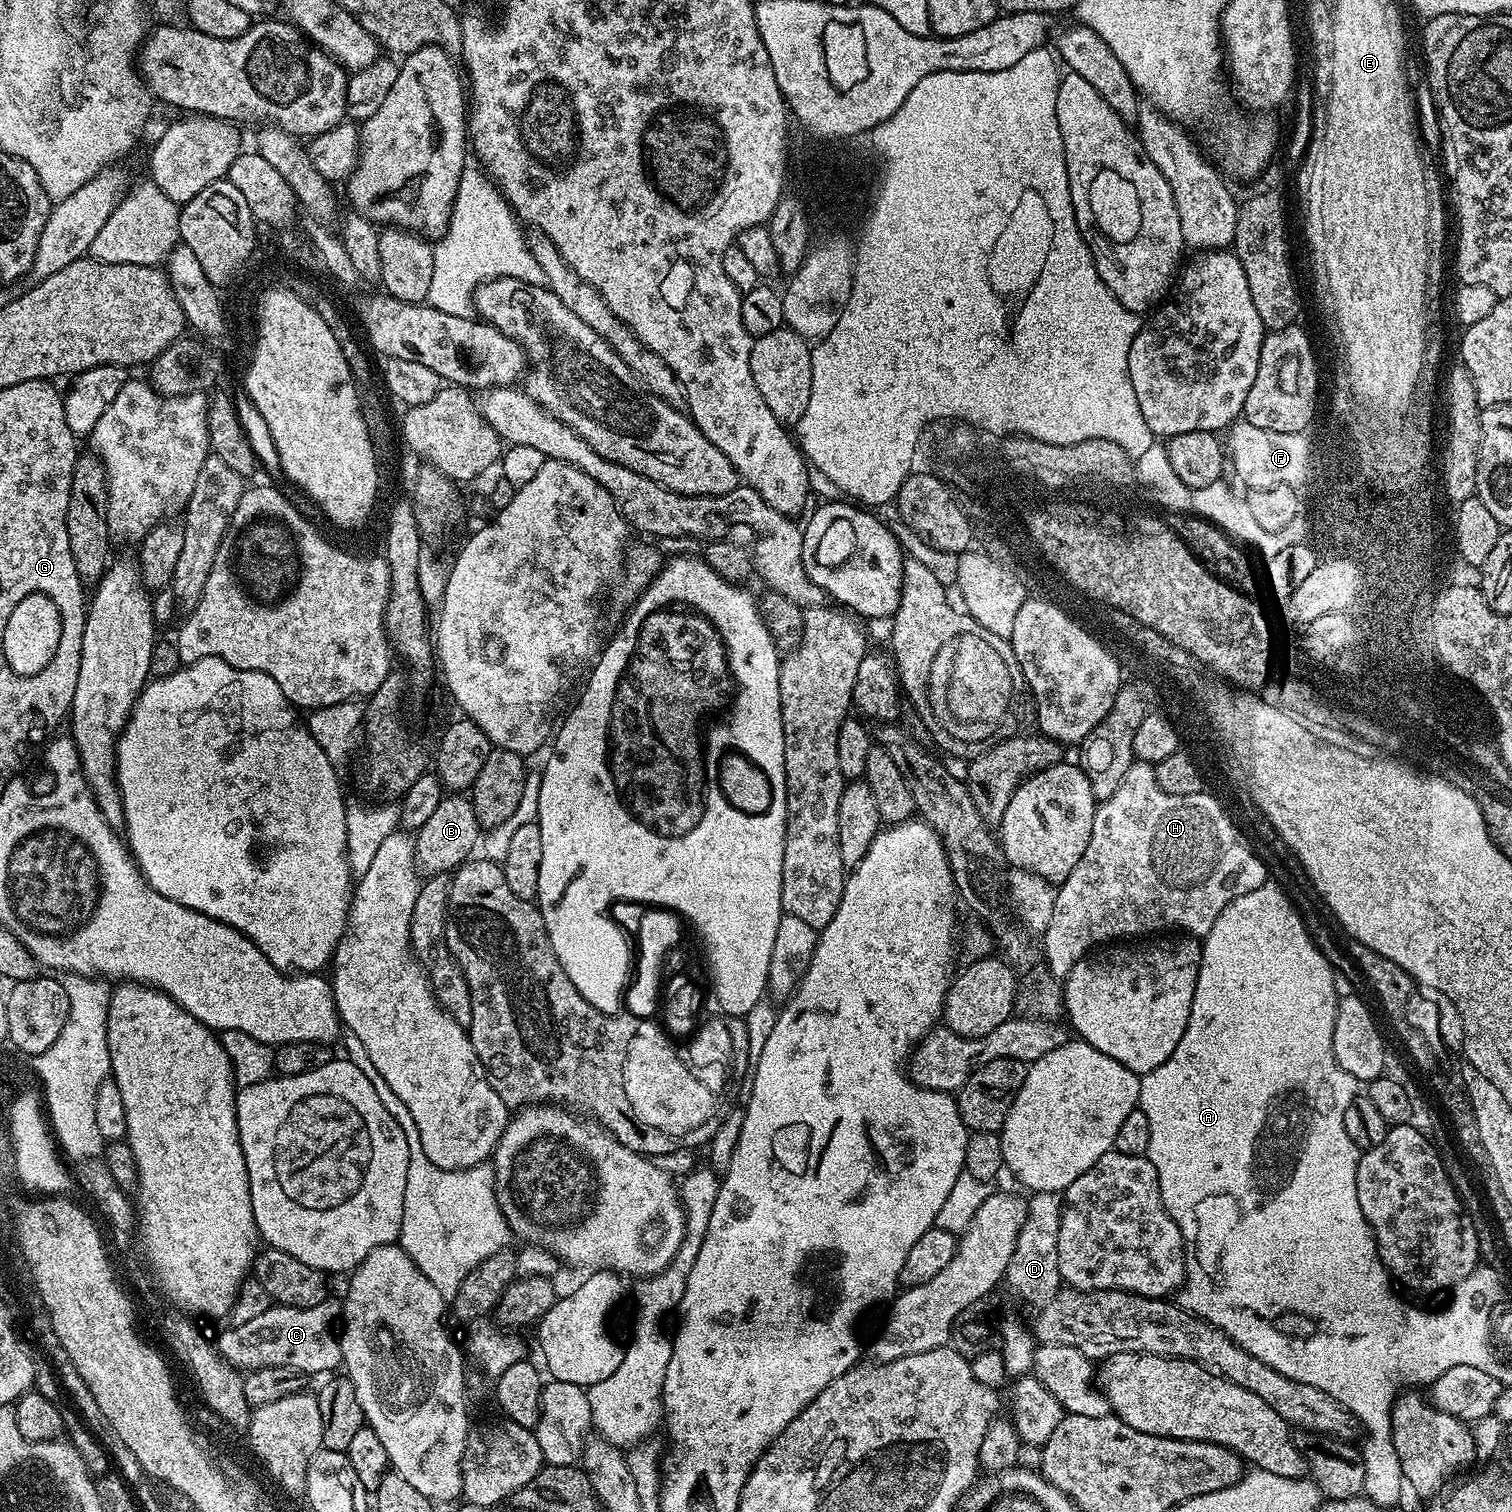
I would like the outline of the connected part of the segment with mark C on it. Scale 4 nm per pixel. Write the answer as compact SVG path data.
M329 1296L317 1306L286 1307L273 1304L245 1325L225 1327L226 1330L214 1343L224 1360L238 1370L276 1370L276 1367L282 1366L304 1374L330 1374L343 1363L339 1339L330 1326L342 1311L343 1301L335 1296Z

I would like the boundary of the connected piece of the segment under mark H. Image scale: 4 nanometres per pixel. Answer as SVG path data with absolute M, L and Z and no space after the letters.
M1133 762L1130 770L1126 770L1126 778L1122 778L1122 786L1110 794L1110 798L1099 801L1094 814L1094 830L1090 830L1090 843L1086 845L1086 854L1078 858L1078 866L1070 870L1070 874L1064 880L1064 883L1056 888L1056 897L1054 898L1054 914L1050 918L1050 926L1042 933L1044 940L1044 958L1048 962L1047 971L1057 978L1063 978L1070 974L1074 962L1078 962L1083 956L1089 955L1097 946L1105 942L1120 942L1123 936L1140 936L1136 938L1148 938L1153 934L1164 934L1169 930L1179 930L1181 933L1203 938L1208 935L1208 931L1218 922L1218 914L1226 910L1234 898L1242 894L1250 894L1258 886L1268 883L1269 874L1267 866L1257 856L1257 849L1248 845L1244 841L1242 833L1236 829L1234 821L1228 817L1228 812L1211 796L1207 790L1201 790L1194 794L1166 794L1162 786L1158 786L1156 781L1156 770L1153 765L1146 763Z

